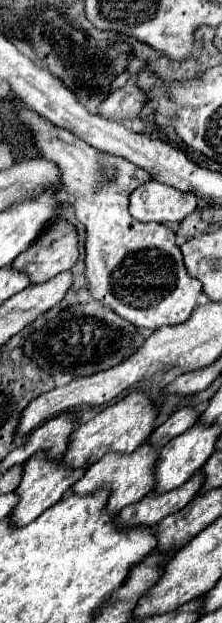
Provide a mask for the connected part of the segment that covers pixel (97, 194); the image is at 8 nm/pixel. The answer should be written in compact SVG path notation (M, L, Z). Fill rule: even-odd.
M22 101L16 103L16 111L18 111L20 125L26 125L28 129L32 129L36 145L42 151L42 157L48 161L54 161L60 167L62 181L68 193L74 197L72 207L76 211L76 219L82 221L86 227L86 277L90 283L92 297L112 307L122 319L152 331L164 325L184 323L188 315L192 313L192 309L198 305L202 285L200 281L188 277L186 267L182 263L182 253L174 241L172 229L166 227L164 223L140 223L132 217L126 217L130 193L142 183L150 181L150 175L144 169L136 167L134 163L126 161L124 157L102 153L100 149L94 149L92 145L86 145L82 139L74 137L70 131L50 125L50 121L44 121L36 113L32 113ZM106 171L114 171L110 181L104 177Z

